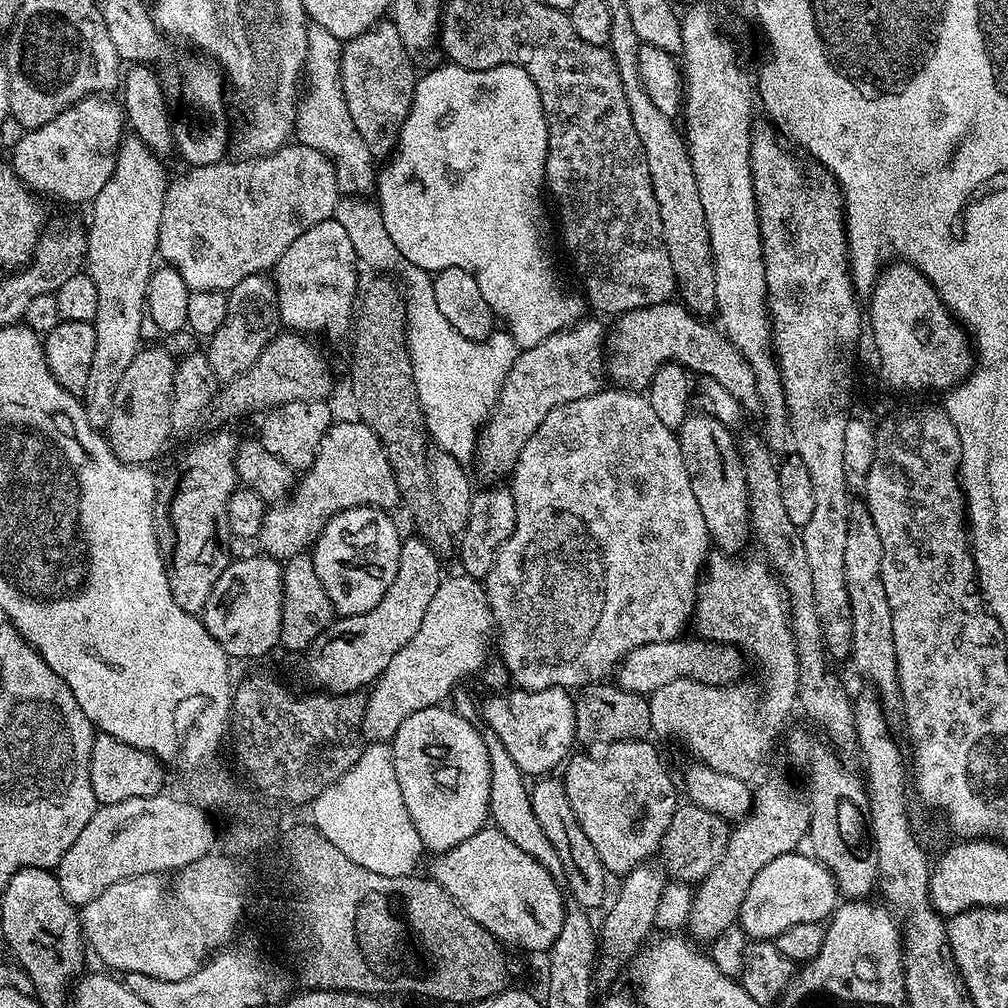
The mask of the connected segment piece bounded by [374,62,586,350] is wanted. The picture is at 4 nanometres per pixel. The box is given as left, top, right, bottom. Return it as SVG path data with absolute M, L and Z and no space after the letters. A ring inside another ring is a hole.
M444 62L441 68L432 68L421 75L416 82L414 98L408 111L408 117L400 128L400 137L391 153L390 161L385 168L379 169L374 191L375 203L380 206L382 222L386 222L386 234L390 234L394 246L398 246L401 257L407 263L418 266L423 272L435 274L447 268L466 270L478 282L486 302L490 302L490 310L497 321L500 320L517 349L538 346L550 334L561 332L563 328L571 328L585 315L586 304L579 295L568 296L564 288L556 281L556 264L552 261L552 252L548 249L548 220L544 217L544 200L546 201L546 154L548 153L548 127L542 110L542 98L538 94L538 86L517 64L499 64L490 70L466 70L451 62Z

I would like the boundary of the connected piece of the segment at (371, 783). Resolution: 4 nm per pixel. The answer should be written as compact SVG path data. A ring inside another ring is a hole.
M369 743L358 762L322 790L311 802L310 809L314 827L330 838L350 862L358 862L358 866L366 866L366 870L406 876L415 869L412 867L420 852L425 851L418 830L414 830L414 822L410 822L406 802L402 802L402 790L392 765L392 749L387 743Z

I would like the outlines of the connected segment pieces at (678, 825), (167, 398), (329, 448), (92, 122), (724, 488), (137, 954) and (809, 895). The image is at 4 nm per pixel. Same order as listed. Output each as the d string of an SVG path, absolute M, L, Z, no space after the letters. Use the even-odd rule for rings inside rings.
M691 802L681 803L670 818L670 826L660 839L659 855L664 855L662 868L673 881L699 882L714 866L718 858L726 854L728 845L729 821L718 814Z
M156 346L141 347L134 362L130 362L130 367L126 369L126 374L122 374L122 378L118 381L118 390L114 390L114 410L110 410L110 422L106 435L114 454L127 464L151 465L151 460L158 459L160 451L167 446L168 436L173 435L170 406L172 405L172 387L177 361L163 346L152 347Z
M337 419L330 425L320 443L320 453L316 455L314 463L297 479L290 498L273 503L265 511L264 521L260 523L258 543L264 547L261 549L267 555L286 562L292 556L307 553L320 537L324 523L334 514L347 508L370 504L373 508L392 510L395 504L401 503L398 482L390 470L390 462L386 458L386 450L382 446L378 434L374 434L374 430L370 430L370 426L366 426L359 419L351 419Z
M93 94L82 98L74 106L62 110L58 118L50 118L46 126L29 128L17 145L10 148L10 163L18 178L27 188L41 197L57 196L68 204L87 205L110 182L118 158L118 150L126 139L126 117L123 107L104 94Z
M703 410L689 411L688 417L682 422L682 426L676 432L676 437L682 450L682 462L686 462L686 474L690 474L690 487L694 490L694 499L702 509L702 518L706 518L706 530L711 543L716 544L725 556L735 557L750 544L750 517L748 515L748 487L746 486L746 474L744 462L740 459L740 449L737 437L733 429L727 428L722 422L718 422L716 416Z
M159 872L131 876L106 886L102 894L79 909L84 939L105 969L116 974L133 972L166 982L178 982L204 967L206 955L196 945L195 938L176 928L176 920L168 909L170 888L164 885L164 880Z
M794 851L774 858L774 862L762 866L762 870L758 870L758 875L754 877L754 882L750 882L750 888L746 890L746 898L742 898L738 921L748 938L772 940L781 936L786 930L790 930L792 924L799 924L802 918L828 918L836 911L838 907L836 879L830 874L828 867L820 863L815 856L811 854L800 855L799 851Z

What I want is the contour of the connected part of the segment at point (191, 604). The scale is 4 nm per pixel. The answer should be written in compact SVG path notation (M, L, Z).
M212 432L202 437L176 468L176 485L168 500L168 520L172 523L168 581L174 602L193 614L203 613L214 582L218 582L222 570L226 570L234 556L228 531L228 503L238 487L237 443L238 436L232 432Z

